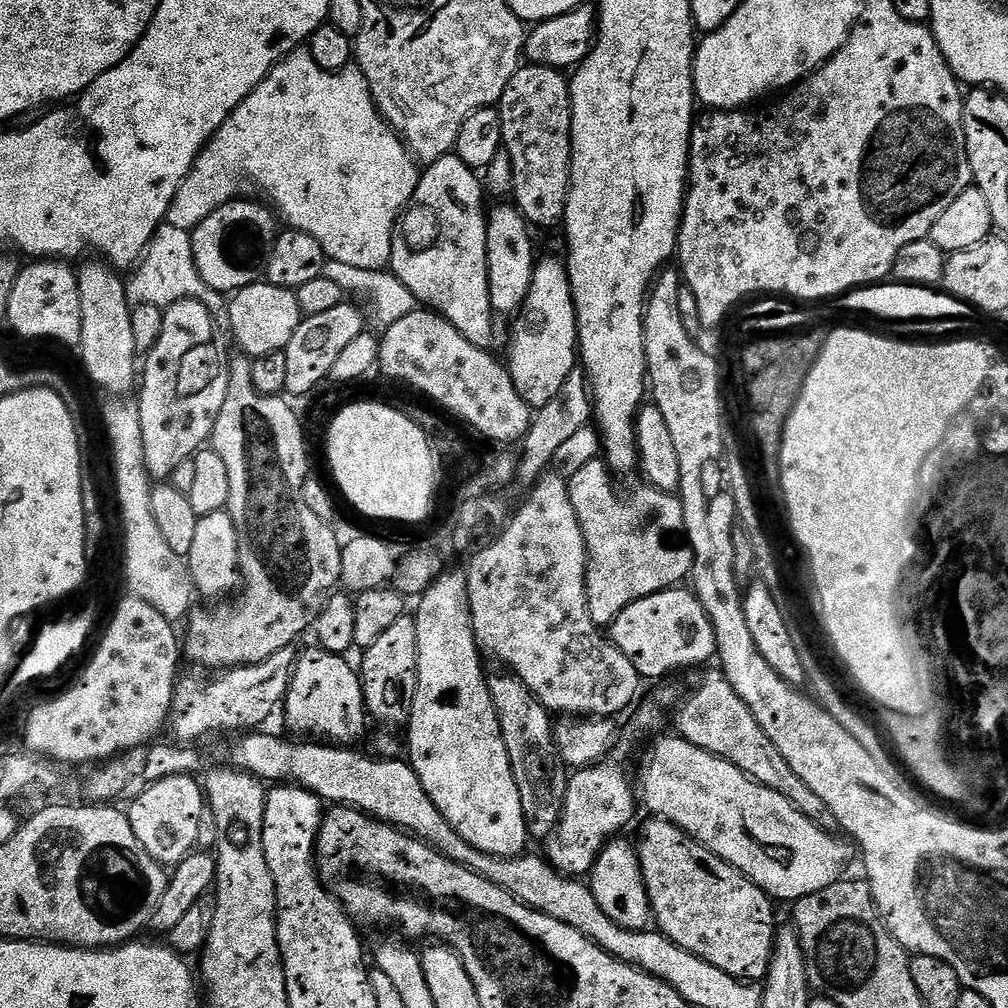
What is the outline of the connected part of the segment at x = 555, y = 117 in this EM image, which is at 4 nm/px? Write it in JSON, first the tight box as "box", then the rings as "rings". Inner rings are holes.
{"box":[499,64,572,228],"rings":[[[541,64],[522,66],[510,78],[510,86],[502,94],[499,105],[502,118],[503,151],[510,154],[514,166],[512,196],[529,225],[552,228],[561,223],[568,201],[568,179],[572,169],[572,93],[570,80],[559,68],[547,68]]]}

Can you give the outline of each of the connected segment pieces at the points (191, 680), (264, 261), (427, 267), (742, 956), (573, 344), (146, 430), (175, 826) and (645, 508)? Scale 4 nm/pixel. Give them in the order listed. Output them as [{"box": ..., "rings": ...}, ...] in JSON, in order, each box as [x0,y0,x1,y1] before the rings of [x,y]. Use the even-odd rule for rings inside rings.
[{"box":[170,647,298,742],"rings":[[[295,647],[283,648],[270,658],[266,658],[257,664],[242,664],[239,668],[229,668],[221,671],[207,684],[200,676],[179,677],[176,686],[176,695],[172,697],[172,711],[170,713],[170,728],[176,731],[175,738],[180,742],[198,742],[207,732],[238,732],[244,734],[249,730],[259,729],[259,724],[264,724],[272,716],[272,711],[283,705],[285,696],[288,695],[288,687],[292,684],[292,675],[296,669],[298,652]]]},{"box":[191,198,278,294],"rings":[[[237,198],[222,205],[206,218],[206,222],[191,231],[198,274],[202,274],[202,282],[216,292],[235,294],[241,288],[257,283],[268,271],[270,254],[278,235],[277,217],[271,207],[263,208],[244,199]]]},{"box":[390,154,494,348],"rings":[[[455,154],[438,158],[438,162],[423,169],[412,200],[404,209],[395,232],[392,233],[392,263],[390,271],[410,289],[410,294],[425,309],[437,312],[454,325],[470,342],[488,348],[492,340],[494,313],[490,302],[490,286],[486,270],[486,193],[481,177]]]},{"box":[638,818,778,982],"rings":[[[659,818],[649,821],[640,836],[638,855],[655,927],[682,950],[710,962],[711,966],[724,970],[726,974],[749,982],[763,981],[768,975],[772,943],[776,941],[778,931],[772,897],[763,892],[749,876],[740,875],[737,868],[730,866],[722,858],[715,856],[705,844],[699,844],[694,837],[683,832],[677,824]]]},{"box":[506,256,578,410],"rings":[[[548,256],[537,259],[530,294],[512,324],[512,341],[508,344],[506,367],[512,376],[518,394],[534,410],[546,406],[566,378],[578,368],[578,341],[576,339],[576,307],[572,301],[572,287],[563,259]]]},{"box":[138,300,230,482],"rings":[[[183,300],[164,309],[162,334],[146,354],[142,364],[142,379],[138,384],[138,403],[142,422],[142,446],[146,454],[148,475],[153,481],[164,482],[171,477],[178,465],[192,459],[209,443],[214,422],[226,402],[230,352],[224,349],[224,336],[216,329],[217,317],[202,302]]]},{"box":[126,775,206,864],"rings":[[[195,775],[164,777],[155,781],[130,800],[126,815],[134,830],[134,838],[159,864],[181,864],[198,842],[198,825],[202,822],[202,810],[206,797],[201,781]]]},{"box":[567,458,692,626],"rings":[[[600,458],[586,462],[578,474],[567,477],[570,502],[574,506],[574,514],[578,514],[588,547],[588,609],[590,618],[598,626],[610,626],[614,618],[622,614],[630,602],[638,602],[638,598],[646,598],[664,588],[677,587],[689,579],[692,570],[692,547],[679,495],[643,486],[620,497],[612,479],[613,473]]]}]

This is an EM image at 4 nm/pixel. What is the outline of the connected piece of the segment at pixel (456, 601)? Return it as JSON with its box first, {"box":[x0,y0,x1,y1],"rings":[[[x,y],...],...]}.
{"box":[406,568,530,856],"rings":[[[456,568],[441,571],[439,578],[419,597],[418,603],[420,605],[414,609],[418,630],[418,686],[412,703],[412,717],[406,725],[407,759],[421,779],[426,794],[470,847],[492,856],[521,855],[527,849],[524,847],[530,844],[530,837],[512,763],[506,754],[506,742],[500,736],[486,671],[480,665],[482,653],[472,629],[467,571],[460,569],[459,572]]]}

